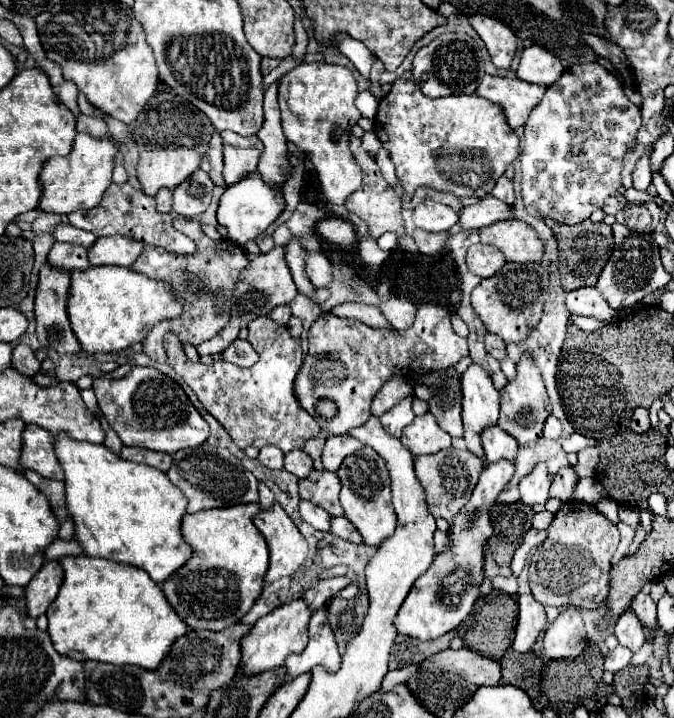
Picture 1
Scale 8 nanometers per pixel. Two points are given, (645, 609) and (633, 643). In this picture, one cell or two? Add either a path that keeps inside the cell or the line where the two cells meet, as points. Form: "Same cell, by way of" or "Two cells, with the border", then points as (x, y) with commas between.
Two cells, with the border (631, 605), (632, 609), (636, 612), (636, 615), (638, 615), (644, 627)

